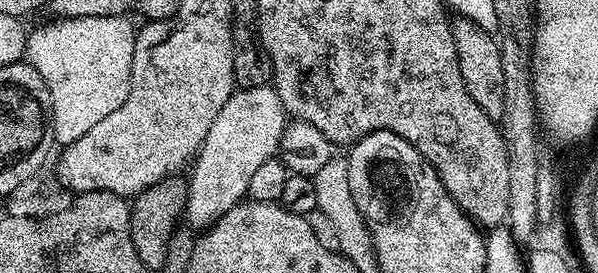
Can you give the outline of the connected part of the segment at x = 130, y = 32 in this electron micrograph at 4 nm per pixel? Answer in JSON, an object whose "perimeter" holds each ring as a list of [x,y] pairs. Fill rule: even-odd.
{"perimeter":[[[82,16],[57,18],[29,32],[26,45],[27,62],[35,67],[50,91],[52,130],[61,146],[76,142],[100,120],[116,111],[129,94],[133,69],[134,43],[137,30],[127,16]]]}

